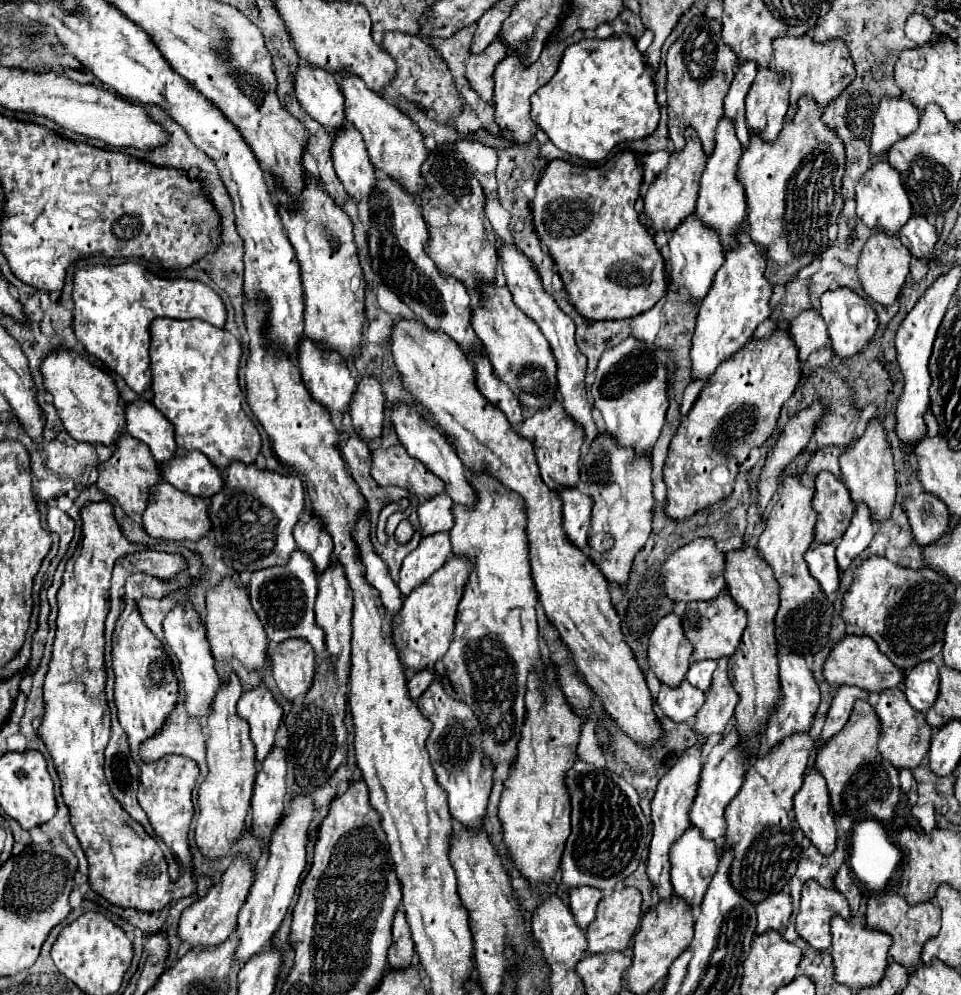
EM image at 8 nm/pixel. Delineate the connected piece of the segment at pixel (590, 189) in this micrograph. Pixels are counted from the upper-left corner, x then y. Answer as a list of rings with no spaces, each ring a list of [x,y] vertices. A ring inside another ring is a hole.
[[[632,152],[620,154],[610,170],[606,170],[606,166],[584,168],[564,160],[552,160],[538,180],[536,196],[530,202],[532,222],[540,240],[548,246],[552,260],[558,266],[568,302],[584,318],[628,320],[650,310],[662,296],[666,286],[664,260],[648,230],[638,222],[638,212],[634,210],[640,184],[642,164],[638,164]]]

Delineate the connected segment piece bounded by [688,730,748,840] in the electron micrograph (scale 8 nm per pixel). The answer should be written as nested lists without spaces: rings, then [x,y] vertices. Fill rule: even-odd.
[[[730,730],[722,738],[722,742],[710,752],[708,762],[704,764],[702,774],[700,774],[700,784],[698,784],[696,798],[692,800],[692,808],[688,812],[690,826],[700,830],[700,834],[706,840],[722,840],[724,838],[724,808],[738,794],[738,790],[742,786],[742,780],[744,780],[742,776],[744,776],[746,766],[748,766],[748,758],[738,748],[738,734],[734,730]]]

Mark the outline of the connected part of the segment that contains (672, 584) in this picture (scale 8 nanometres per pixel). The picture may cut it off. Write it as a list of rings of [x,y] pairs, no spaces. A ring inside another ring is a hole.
[[[696,538],[690,544],[676,550],[664,564],[664,588],[668,598],[674,602],[692,602],[692,600],[712,600],[716,594],[726,590],[724,580],[726,556],[716,548],[714,538]]]

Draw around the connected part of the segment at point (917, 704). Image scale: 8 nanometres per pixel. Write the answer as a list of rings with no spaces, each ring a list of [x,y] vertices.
[[[934,662],[918,664],[910,672],[906,672],[904,692],[914,710],[926,712],[934,704],[938,690],[940,690],[940,674]]]

